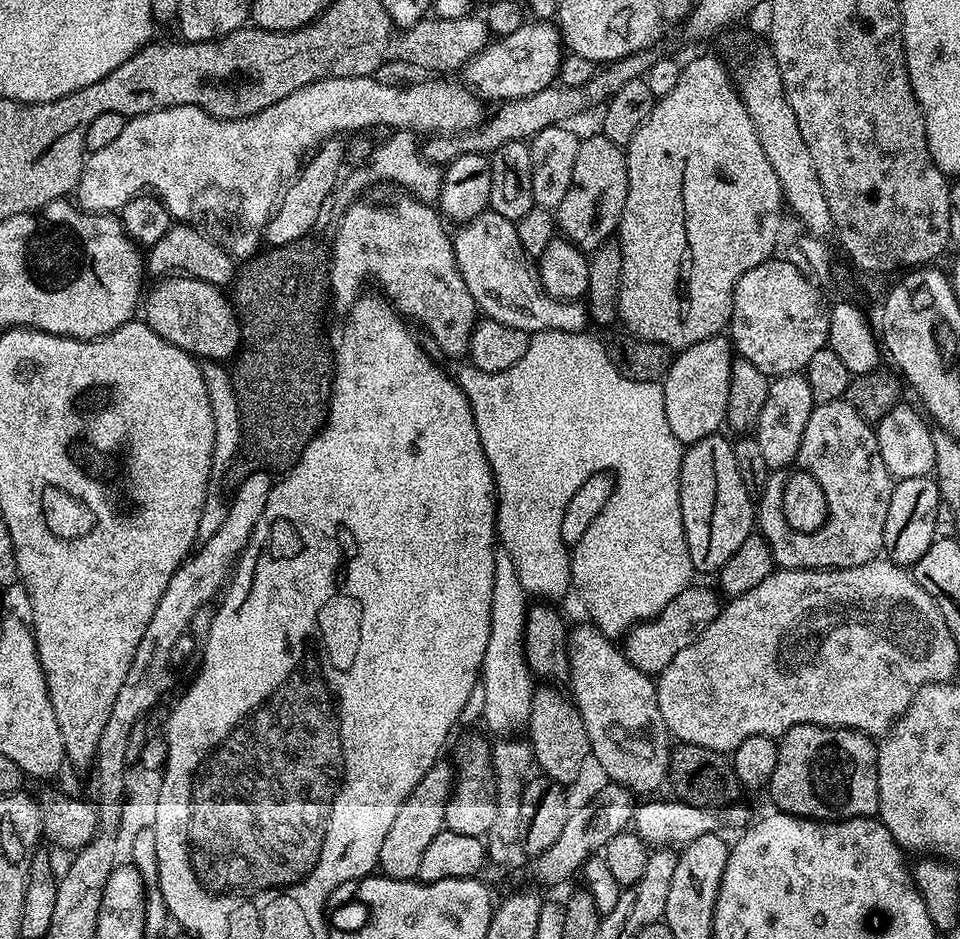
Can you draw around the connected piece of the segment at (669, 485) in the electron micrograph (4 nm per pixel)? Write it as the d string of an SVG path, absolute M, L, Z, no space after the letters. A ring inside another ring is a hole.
M540 331L533 333L529 337L525 354L510 369L496 372L483 372L471 364L456 374L456 381L460 389L467 396L467 401L471 404L471 410L475 418L475 426L478 428L479 441L482 442L483 453L486 454L487 461L490 462L492 477L496 484L496 531L497 539L501 549L510 554L514 568L518 572L519 581L522 586L533 597L548 601L557 602L568 590L570 578L576 587L576 592L580 595L580 600L584 603L584 608L588 611L587 619L595 624L605 636L609 638L623 637L629 628L636 624L641 624L644 620L653 620L660 611L677 594L682 594L693 583L694 569L690 562L690 546L686 542L686 530L682 522L682 502L680 501L680 471L682 470L682 458L684 457L685 445L674 438L674 430L670 430L670 422L666 419L665 394L663 385L657 381L638 382L630 380L622 375L617 366L612 362L612 358L607 348L590 332L570 332L570 331ZM600 456L606 459L605 467L612 471L614 483L610 502L602 506L598 518L590 522L590 527L586 529L586 534L578 538L578 542L571 549L572 568L568 558L569 547L562 538L562 519L566 512L566 505L574 498L574 493L586 482L587 478L602 470L599 464Z

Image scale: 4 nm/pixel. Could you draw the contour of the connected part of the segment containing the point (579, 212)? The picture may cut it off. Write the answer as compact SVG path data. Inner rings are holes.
M603 134L584 136L578 146L578 158L574 162L574 178L570 178L570 190L554 210L555 223L563 239L591 254L617 235L620 219L626 206L628 193L628 158L625 149L610 142Z

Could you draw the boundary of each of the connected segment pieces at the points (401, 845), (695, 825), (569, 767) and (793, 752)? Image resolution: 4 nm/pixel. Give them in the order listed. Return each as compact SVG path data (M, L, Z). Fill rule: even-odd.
M437 762L434 766L430 766L430 770L426 770L426 774L422 774L422 782L418 782L410 798L402 802L402 810L398 810L398 818L394 818L386 838L382 838L378 868L383 875L399 880L417 879L422 853L425 852L426 846L434 842L438 833L445 831L444 819L448 796L452 792L454 783L454 768L451 763L450 765L444 763Z
M648 798L645 804L642 802L636 804L636 813L633 814L631 827L636 835L641 836L644 843L656 850L679 850L685 844L694 842L694 838L698 838L707 832L717 834L723 833L723 828L736 828L735 830L743 830L752 823L754 813L744 804L739 802L729 803L727 806L695 808L694 805L688 805L681 800L668 798L668 800L652 800L656 798Z
M537 687L533 691L526 736L530 741L535 767L554 782L571 786L579 778L584 763L589 763L592 747L579 710L565 693L564 696L556 688Z
M799 724L779 737L776 749L778 766L774 766L766 792L772 795L779 811L791 816L804 816L807 820L849 820L855 816L875 817L879 813L877 745L873 737L849 728Z

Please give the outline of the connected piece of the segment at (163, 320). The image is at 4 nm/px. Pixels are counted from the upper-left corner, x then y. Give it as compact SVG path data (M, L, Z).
M174 275L163 277L144 300L142 316L144 322L150 326L159 337L164 338L172 345L178 346L202 360L210 362L229 361L240 347L240 323L236 320L235 308L229 297L213 284L202 282L191 276Z

